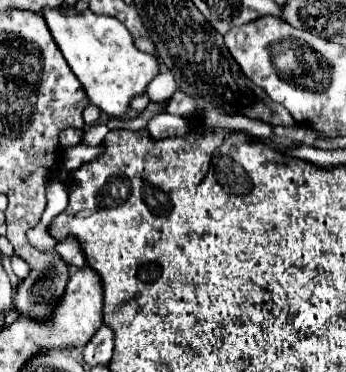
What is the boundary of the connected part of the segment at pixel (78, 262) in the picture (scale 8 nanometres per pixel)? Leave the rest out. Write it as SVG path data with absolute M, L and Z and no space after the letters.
M65 239L63 243L57 243L55 245L55 251L63 257L63 261L67 263L67 267L71 267L71 269L81 269L81 267L85 267L85 259L83 259L83 255L81 255L81 251L79 251L79 245L77 245L77 239Z

